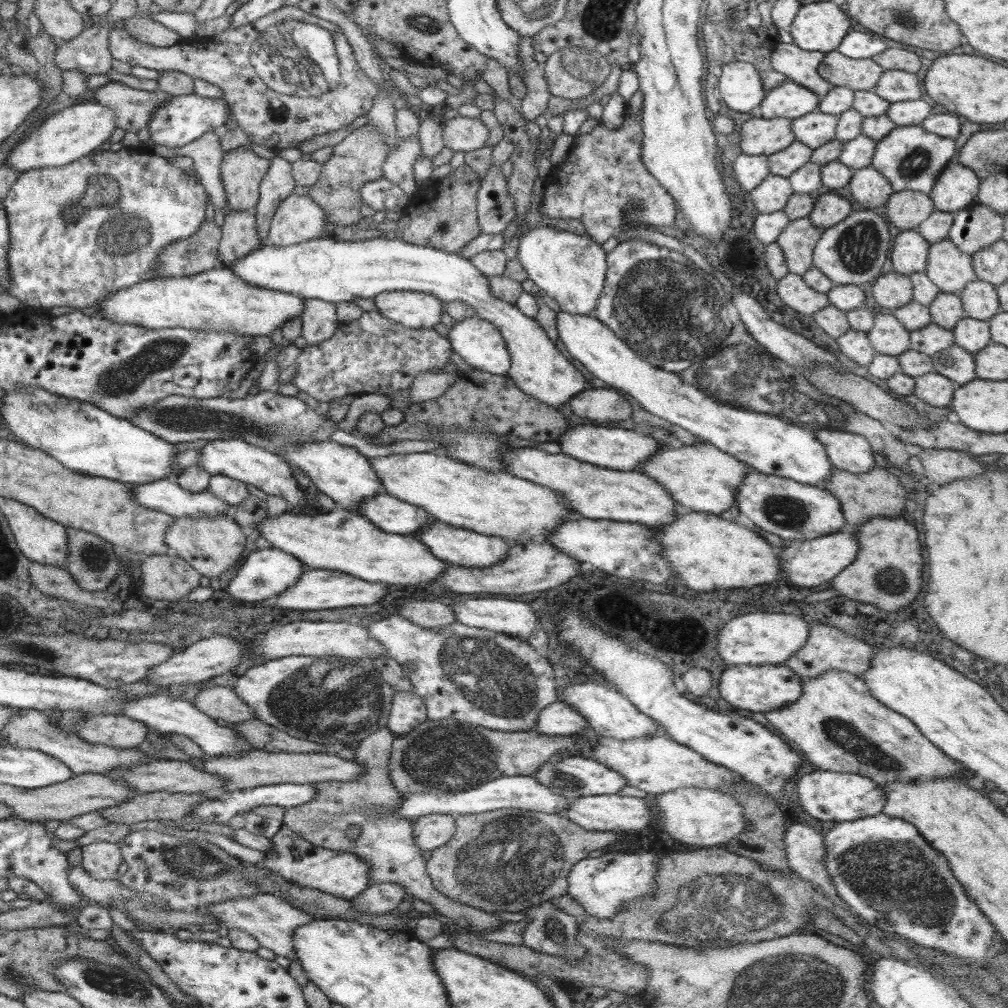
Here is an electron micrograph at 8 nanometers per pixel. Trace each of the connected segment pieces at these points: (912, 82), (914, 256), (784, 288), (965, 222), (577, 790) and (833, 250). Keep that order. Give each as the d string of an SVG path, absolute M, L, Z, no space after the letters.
M885 70L873 91L888 102L918 100L922 96L917 76L905 70Z
M916 230L901 231L894 238L890 254L894 270L908 276L915 272L925 272L930 246Z
M790 272L778 280L778 296L796 312L808 316L813 316L818 310L829 305L827 295L816 292L800 275Z
M979 202L955 212L948 237L960 252L973 255L998 243L1004 232L1004 215Z
M586 754L563 756L561 760L545 762L533 775L540 786L552 790L552 794L560 794L570 800L586 796L614 795L626 787L627 780L604 763L589 758Z
M854 212L843 221L824 229L813 253L813 266L838 285L861 286L876 279L890 250L890 228L884 216Z

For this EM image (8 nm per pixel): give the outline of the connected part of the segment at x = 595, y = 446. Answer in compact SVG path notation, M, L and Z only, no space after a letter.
M600 424L578 425L578 428L570 428L557 440L557 443L562 448L561 453L570 458L620 471L641 470L641 466L648 459L652 459L659 447L662 447L650 435L634 430L603 427Z

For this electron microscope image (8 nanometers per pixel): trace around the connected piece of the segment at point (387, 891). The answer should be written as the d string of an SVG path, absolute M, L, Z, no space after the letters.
M377 882L366 887L360 894L349 899L356 912L382 914L396 912L398 904L404 898L405 888L393 882Z

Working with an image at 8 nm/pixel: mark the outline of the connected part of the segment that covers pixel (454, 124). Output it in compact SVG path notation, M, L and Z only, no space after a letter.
M459 114L452 119L441 120L443 143L452 151L468 152L486 146L489 128L479 119Z

